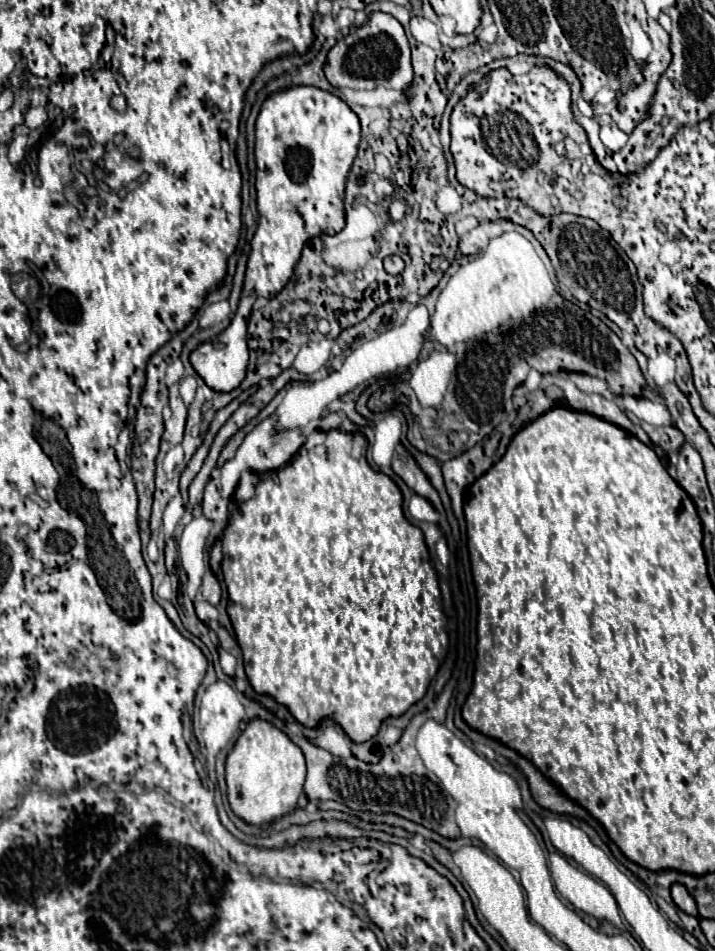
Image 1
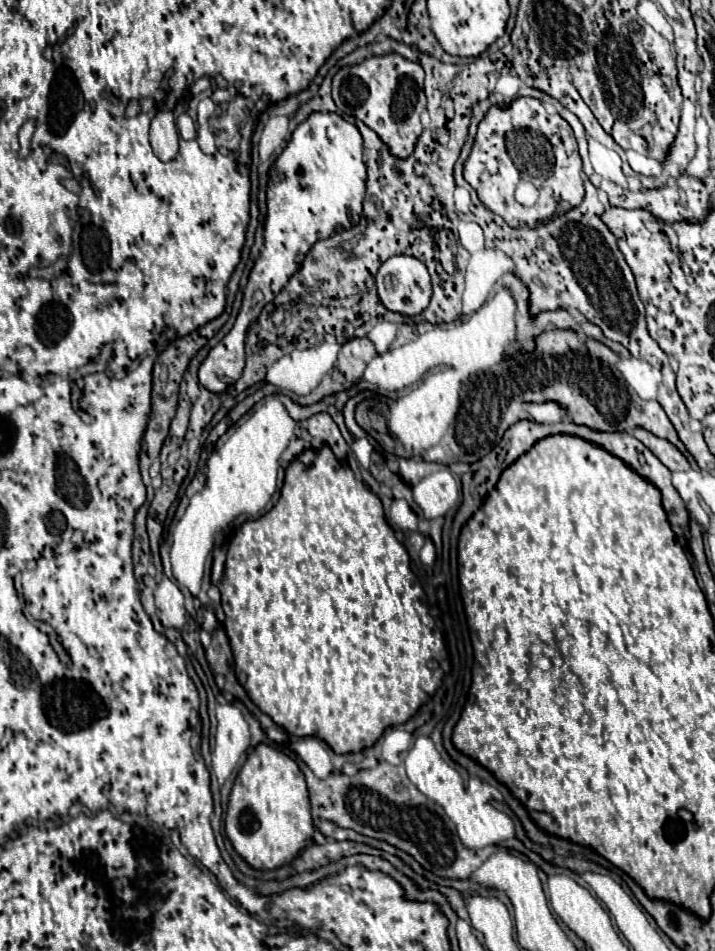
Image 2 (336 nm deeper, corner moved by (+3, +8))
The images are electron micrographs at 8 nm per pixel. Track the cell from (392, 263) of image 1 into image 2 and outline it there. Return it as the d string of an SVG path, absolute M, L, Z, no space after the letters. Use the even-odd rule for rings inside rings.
M396 255L382 263L376 275L376 287L378 297L390 311L398 311L402 315L418 315L430 301L432 287L430 287L430 275L422 261L408 257L408 255Z

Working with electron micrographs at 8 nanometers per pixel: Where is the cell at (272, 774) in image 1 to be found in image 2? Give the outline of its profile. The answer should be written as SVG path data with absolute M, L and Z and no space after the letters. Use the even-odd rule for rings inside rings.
M266 743L252 747L232 785L224 829L234 849L256 869L276 869L296 857L312 839L308 789L296 761Z

